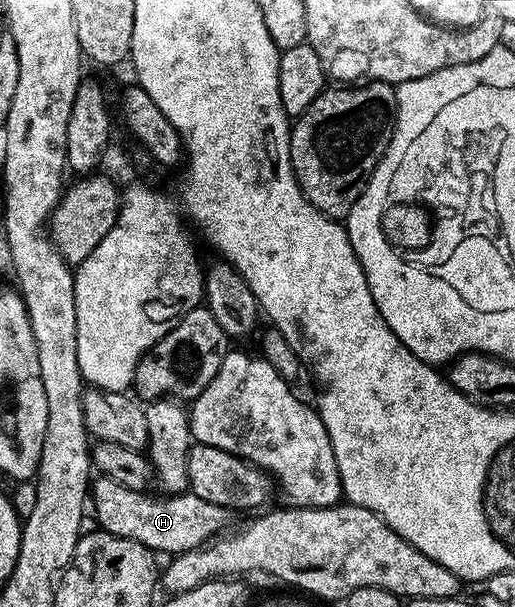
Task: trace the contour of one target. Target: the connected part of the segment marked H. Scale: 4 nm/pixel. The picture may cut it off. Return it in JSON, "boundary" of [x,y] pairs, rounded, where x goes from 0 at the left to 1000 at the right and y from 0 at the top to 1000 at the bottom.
{"boundary":[[[196,784],[181,789],[171,809],[173,825],[183,834],[183,853],[196,871],[235,886],[254,886],[280,896],[309,914],[336,916],[379,906],[425,885],[441,871],[449,848],[427,830],[404,830],[388,817],[367,811],[297,820],[297,812],[241,804],[225,791]]]}

